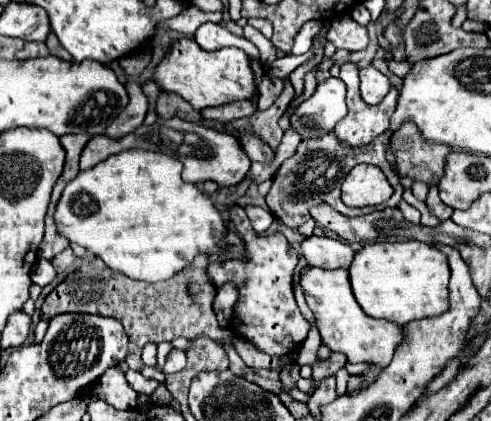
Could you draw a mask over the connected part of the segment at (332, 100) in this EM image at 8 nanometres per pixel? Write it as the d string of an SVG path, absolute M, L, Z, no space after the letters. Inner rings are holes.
M329 77L319 83L309 99L299 103L291 115L291 127L299 131L303 139L319 139L347 115L345 85L341 79Z

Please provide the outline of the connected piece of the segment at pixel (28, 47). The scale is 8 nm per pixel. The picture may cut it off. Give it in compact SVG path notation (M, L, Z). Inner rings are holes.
M25 43L25 47L15 55L17 59L31 59L31 57L39 57L43 55L43 43Z

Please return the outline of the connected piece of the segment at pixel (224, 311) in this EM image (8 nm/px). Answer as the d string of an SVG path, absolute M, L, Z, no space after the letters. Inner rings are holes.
M225 283L225 285L217 291L217 297L215 297L215 303L213 303L217 321L219 321L223 327L229 327L229 325L231 325L231 313L233 313L235 301L237 301L237 289L235 289L235 285Z

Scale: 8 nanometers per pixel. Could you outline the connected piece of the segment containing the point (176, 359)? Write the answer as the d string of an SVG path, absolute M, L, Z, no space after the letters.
M171 349L169 355L167 355L167 363L163 367L163 373L177 373L185 367L187 363L187 357L185 357L185 351L181 349Z

